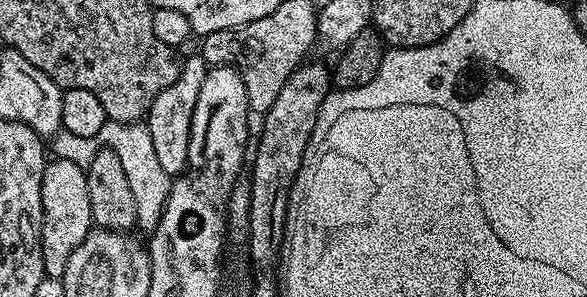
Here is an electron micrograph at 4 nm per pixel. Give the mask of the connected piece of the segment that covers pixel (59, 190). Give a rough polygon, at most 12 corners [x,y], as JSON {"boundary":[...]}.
{"boundary":[[47,160],[46,276],[62,278],[93,225],[85,168]]}

